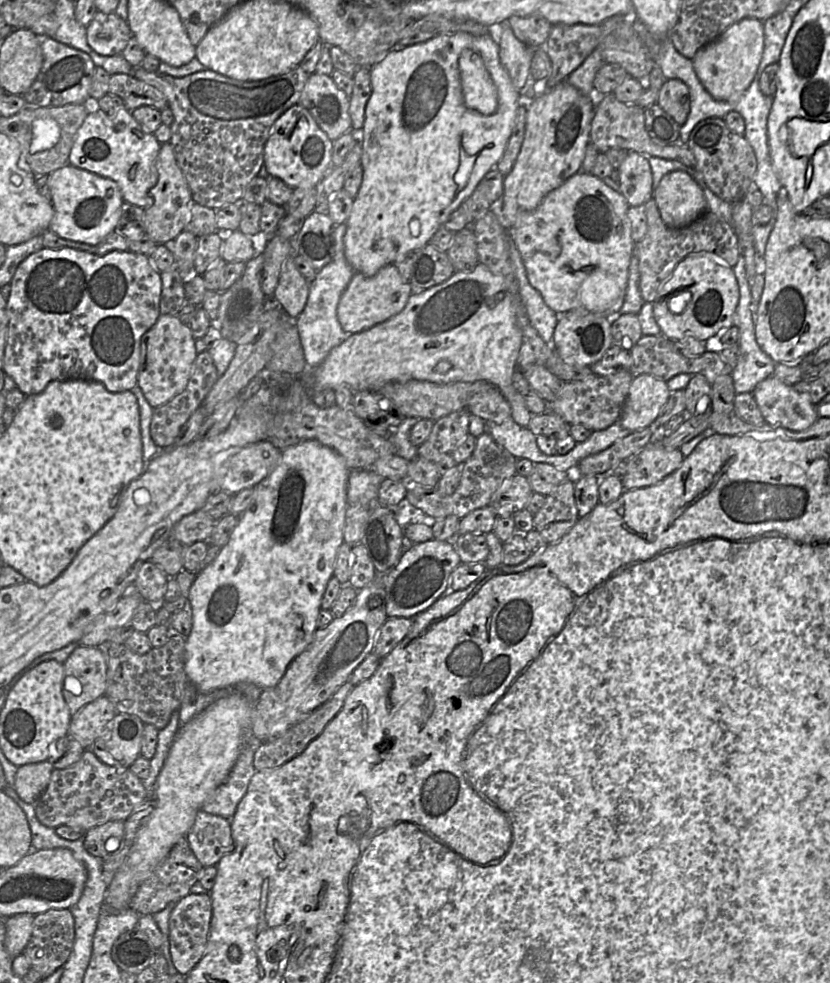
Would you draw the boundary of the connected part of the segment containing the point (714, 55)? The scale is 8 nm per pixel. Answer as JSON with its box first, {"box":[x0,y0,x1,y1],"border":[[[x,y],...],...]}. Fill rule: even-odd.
{"box":[692,18,763,100],"border":[[[744,18],[731,25],[717,39],[702,47],[692,60],[693,67],[702,85],[715,100],[738,100],[751,85],[763,51],[763,21]]]}

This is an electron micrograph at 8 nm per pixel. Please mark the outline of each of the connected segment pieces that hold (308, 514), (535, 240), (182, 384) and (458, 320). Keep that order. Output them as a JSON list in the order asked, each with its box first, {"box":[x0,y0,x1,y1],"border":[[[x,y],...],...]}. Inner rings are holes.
[{"box":[185,440,350,693],"border":[[[307,440],[283,450],[279,463],[264,480],[253,487],[252,501],[239,517],[228,543],[221,548],[219,555],[211,564],[197,573],[190,588],[188,602],[191,608],[192,629],[186,638],[185,672],[189,682],[199,692],[211,693],[238,683],[253,684],[261,689],[272,688],[281,680],[291,661],[313,641],[321,600],[333,576],[338,549],[344,542],[345,516],[348,508],[347,482],[350,471],[344,459],[334,450],[317,440]]]},{"box":[509,171,635,319],"border":[[[579,171],[549,192],[534,210],[518,213],[514,225],[509,229],[511,240],[521,256],[529,283],[556,314],[585,310],[578,297],[578,290],[594,269],[602,269],[611,274],[617,282],[620,295],[607,310],[592,314],[612,319],[619,312],[624,301],[628,268],[635,245],[627,217],[628,208],[629,204],[620,192],[611,189],[591,173]]]},{"box":[138,314,197,408],"border":[[[161,314],[154,326],[142,336],[140,345],[138,384],[144,394],[144,397],[153,408],[157,408],[167,403],[174,396],[183,392],[187,387],[193,371],[194,362],[197,357],[195,340],[196,339],[192,335],[190,325],[184,325],[179,320],[178,316],[167,314]]]},{"box":[301,263,531,427],"border":[[[478,263],[473,269],[466,271],[455,271],[445,282],[435,285],[421,293],[411,294],[403,310],[391,317],[389,320],[379,323],[372,328],[349,337],[339,346],[332,349],[327,358],[315,369],[308,370],[301,379],[310,385],[321,389],[336,390],[339,387],[349,387],[353,392],[379,391],[384,385],[391,382],[405,383],[411,380],[427,381],[439,385],[456,382],[474,382],[477,380],[487,381],[496,386],[508,401],[511,407],[511,417],[520,426],[528,427],[531,412],[525,405],[524,396],[520,394],[512,384],[512,375],[518,369],[517,358],[522,343],[522,333],[516,323],[517,295],[508,291],[502,276],[493,274],[485,265]]]}]

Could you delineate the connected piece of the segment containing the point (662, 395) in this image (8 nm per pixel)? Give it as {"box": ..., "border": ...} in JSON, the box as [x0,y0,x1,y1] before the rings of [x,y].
{"box":[619,374,671,432],"border":[[[649,374],[633,377],[619,422],[635,432],[650,426],[666,405],[671,391],[667,382]]]}

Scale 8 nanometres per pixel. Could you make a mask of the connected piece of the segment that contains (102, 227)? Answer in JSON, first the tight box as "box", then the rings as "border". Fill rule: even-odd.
{"box":[48,163,124,246],"border":[[[68,163],[48,175],[48,185],[54,208],[49,228],[55,234],[68,240],[97,246],[115,230],[124,203],[115,181]]]}

